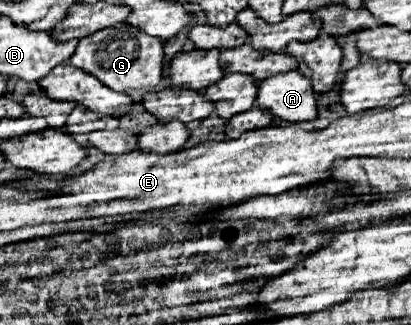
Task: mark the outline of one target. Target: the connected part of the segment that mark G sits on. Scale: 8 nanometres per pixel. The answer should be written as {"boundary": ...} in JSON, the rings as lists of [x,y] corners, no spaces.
{"boundary":[[[117,24],[79,40],[79,46],[69,62],[93,74],[105,86],[117,92],[151,88],[163,80],[163,42],[159,38],[149,38],[147,34],[141,34],[131,24]]]}

